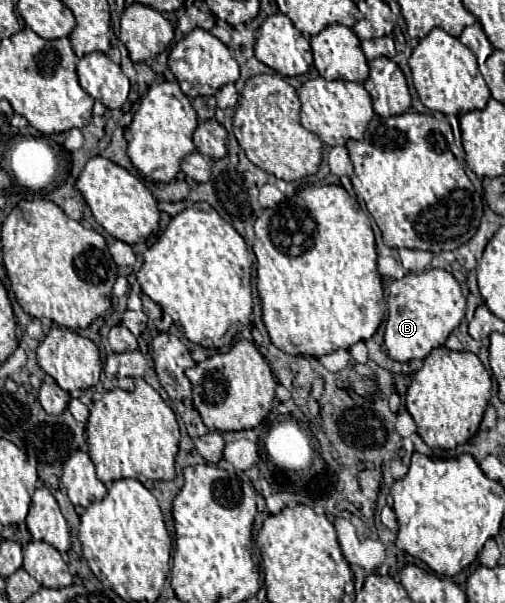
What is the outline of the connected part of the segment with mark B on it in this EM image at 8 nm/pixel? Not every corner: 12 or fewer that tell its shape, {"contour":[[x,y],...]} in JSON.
{"contour":[[445,269],[382,276],[384,345],[425,359],[465,317]]}

